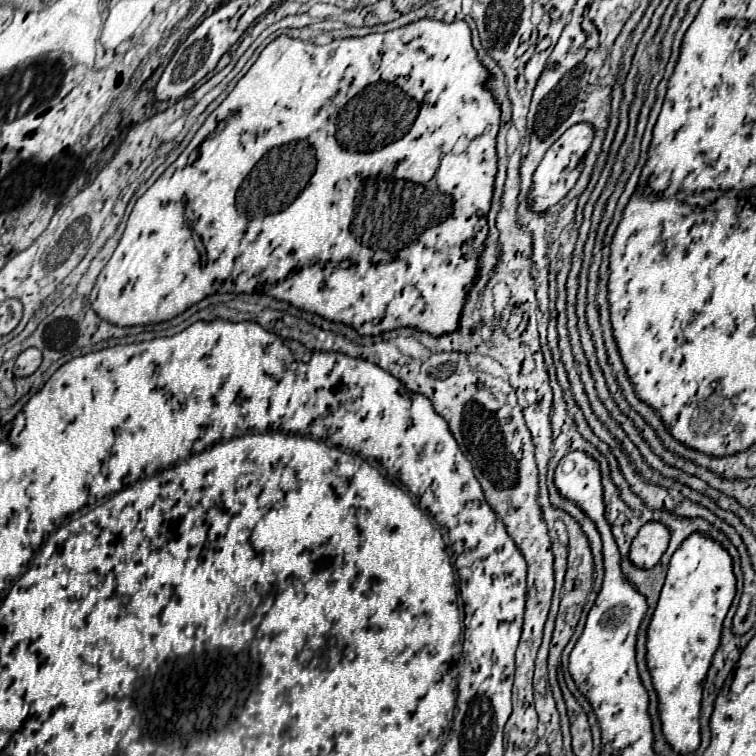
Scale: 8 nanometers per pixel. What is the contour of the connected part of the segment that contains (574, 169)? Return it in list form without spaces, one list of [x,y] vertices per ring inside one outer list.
[[[578,122],[576,126],[570,126],[546,152],[544,160],[540,162],[540,166],[534,172],[534,184],[530,190],[530,196],[534,200],[534,210],[542,212],[548,206],[556,204],[558,200],[562,200],[568,190],[576,184],[576,180],[580,178],[580,172],[584,168],[584,156],[588,152],[588,148],[592,146],[592,138],[594,138],[594,130],[592,126],[588,126],[588,122]]]

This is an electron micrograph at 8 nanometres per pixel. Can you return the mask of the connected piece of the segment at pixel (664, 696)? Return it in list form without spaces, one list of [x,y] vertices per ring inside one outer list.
[[[692,532],[670,560],[668,576],[660,592],[656,612],[648,626],[648,642],[646,642],[648,648],[646,662],[652,674],[654,688],[658,692],[662,732],[670,742],[670,746],[680,754],[692,754],[700,744],[698,714],[700,714],[700,700],[702,700],[702,682],[706,678],[714,652],[718,650],[720,636],[722,636],[722,622],[728,614],[734,594],[736,594],[736,576],[732,570],[730,554],[716,540],[704,536],[702,532]]]

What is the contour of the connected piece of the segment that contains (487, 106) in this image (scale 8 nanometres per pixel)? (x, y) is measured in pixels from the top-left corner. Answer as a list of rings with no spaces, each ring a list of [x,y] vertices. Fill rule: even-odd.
[[[422,18],[386,34],[332,40],[326,46],[278,36],[260,52],[258,60],[238,80],[228,98],[206,118],[206,122],[194,134],[178,160],[170,164],[170,168],[166,168],[164,174],[136,200],[120,244],[108,264],[102,268],[92,288],[92,310],[102,320],[116,326],[158,324],[182,314],[206,296],[214,294],[214,290],[234,294],[250,292],[266,294],[290,302],[300,310],[318,314],[330,322],[346,324],[354,328],[360,336],[376,336],[388,330],[396,330],[396,326],[416,326],[416,330],[428,330],[428,334],[452,334],[452,330],[460,326],[460,310],[464,308],[464,298],[478,278],[478,262],[488,238],[486,214],[492,204],[494,180],[498,170],[498,156],[494,146],[500,128],[500,104],[496,102],[494,92],[484,86],[486,80],[488,68],[478,60],[478,54],[472,46],[470,28],[464,20],[446,24]],[[462,138],[466,138],[466,148],[458,152],[456,144]],[[194,150],[198,150],[198,158],[194,162],[188,162],[188,156]],[[190,230],[198,234],[196,238],[200,240],[200,254],[194,246]],[[412,242],[416,242],[416,250],[404,250],[404,246],[412,246]]]

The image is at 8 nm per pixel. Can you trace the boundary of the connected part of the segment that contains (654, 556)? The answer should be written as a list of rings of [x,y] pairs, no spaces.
[[[650,520],[646,522],[630,546],[630,560],[640,568],[652,568],[666,552],[670,542],[670,530],[666,524]]]

